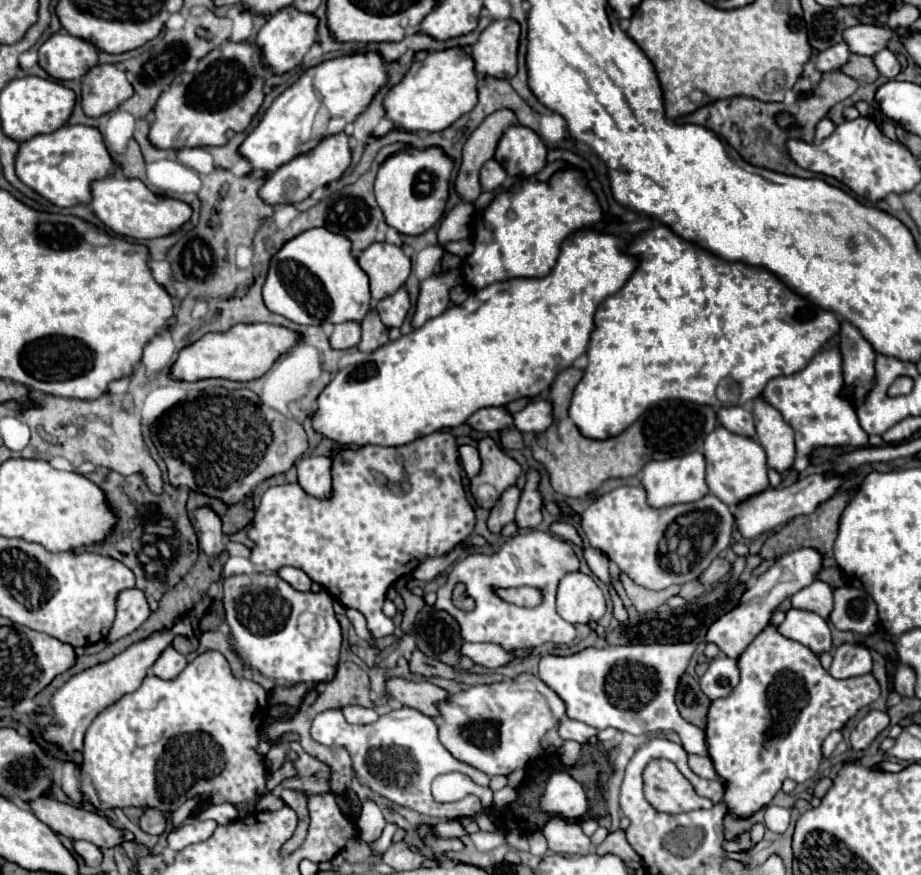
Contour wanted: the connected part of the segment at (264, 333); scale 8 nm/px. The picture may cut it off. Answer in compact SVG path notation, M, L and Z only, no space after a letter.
M253 323L253 325L235 325L229 331L219 333L207 333L195 343L183 347L179 351L177 361L169 369L169 377L175 381L201 381L211 377L221 377L229 381L253 381L263 377L273 361L283 355L289 347L297 345L299 333L293 333L291 329L271 325L271 323Z

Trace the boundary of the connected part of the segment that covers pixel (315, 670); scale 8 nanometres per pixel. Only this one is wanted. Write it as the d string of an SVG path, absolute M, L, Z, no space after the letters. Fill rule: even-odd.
M275 573L231 575L223 579L223 607L229 625L229 645L241 657L247 671L257 671L277 683L325 683L335 677L341 627L333 613L333 599L325 593L301 593ZM311 611L325 621L325 631L317 639L307 639L297 629L301 613Z

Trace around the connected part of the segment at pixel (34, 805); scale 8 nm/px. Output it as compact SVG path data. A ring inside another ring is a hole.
M37 797L35 801L29 801L29 807L51 831L69 839L85 839L97 847L117 847L121 841L133 839L129 831L111 827L95 811L65 805L49 797Z

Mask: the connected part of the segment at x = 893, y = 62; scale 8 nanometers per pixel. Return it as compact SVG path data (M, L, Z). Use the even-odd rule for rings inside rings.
M883 49L883 51L875 53L875 55L873 55L873 63L875 63L877 71L879 71L883 77L887 77L887 79L895 79L897 73L901 71L901 65L899 65L899 61L895 59L895 53L891 53L889 49Z

